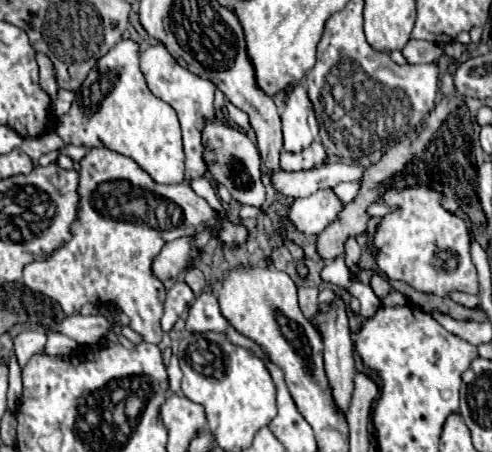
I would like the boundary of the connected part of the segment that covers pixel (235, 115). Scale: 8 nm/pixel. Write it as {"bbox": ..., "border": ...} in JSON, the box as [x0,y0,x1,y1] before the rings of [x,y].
{"bbox":[225,101,249,129],"border":[[[225,101],[225,107],[227,107],[227,111],[229,111],[229,119],[237,125],[237,127],[241,127],[241,129],[249,129],[249,117],[247,117],[247,113],[245,111],[241,111],[239,107],[235,107],[233,103],[229,103],[229,101]]]}

